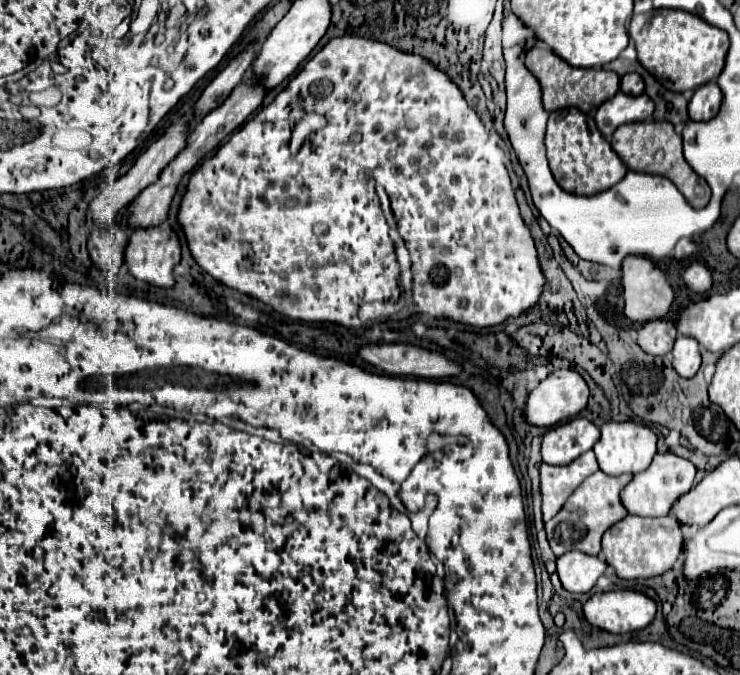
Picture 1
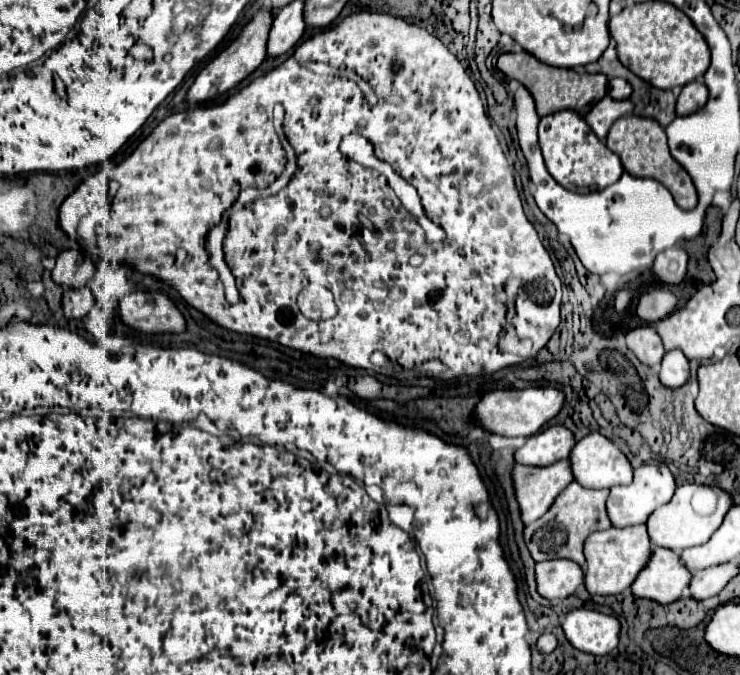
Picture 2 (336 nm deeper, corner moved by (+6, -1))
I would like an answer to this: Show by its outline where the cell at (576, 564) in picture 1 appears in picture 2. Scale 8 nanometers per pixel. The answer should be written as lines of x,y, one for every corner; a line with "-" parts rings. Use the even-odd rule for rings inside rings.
543,561
535,565
537,593
545,599
563,599
583,583
583,571
573,561

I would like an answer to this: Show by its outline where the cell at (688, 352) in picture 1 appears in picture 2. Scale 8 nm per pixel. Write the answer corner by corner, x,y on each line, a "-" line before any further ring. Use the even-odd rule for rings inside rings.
673,349
673,351
665,353
663,363
661,363
659,381
665,387
675,389
675,387
685,385
687,379
689,379
689,363
687,363
687,357
679,349

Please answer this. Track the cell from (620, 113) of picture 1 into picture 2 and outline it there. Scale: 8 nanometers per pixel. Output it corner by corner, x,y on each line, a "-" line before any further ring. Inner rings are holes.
605,97
599,103
595,103
595,107
587,113
585,121
595,131
595,135
601,141
605,141
607,131
613,125
613,121
619,119
619,117
623,117
623,115
627,115
627,113
633,113
633,103
629,99
615,101
611,97

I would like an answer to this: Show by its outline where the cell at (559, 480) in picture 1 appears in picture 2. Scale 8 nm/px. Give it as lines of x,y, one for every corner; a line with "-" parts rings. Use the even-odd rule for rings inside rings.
557,461
549,467
515,465
511,475
525,525
545,515
555,497
573,481
569,461

